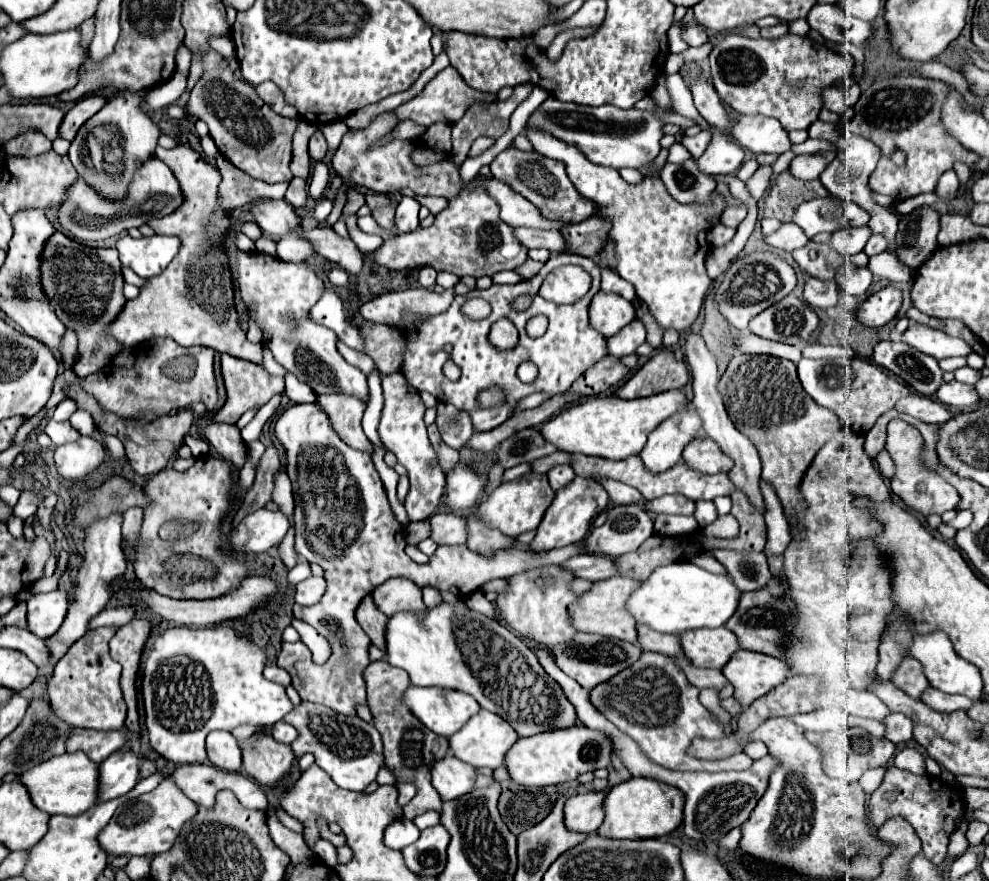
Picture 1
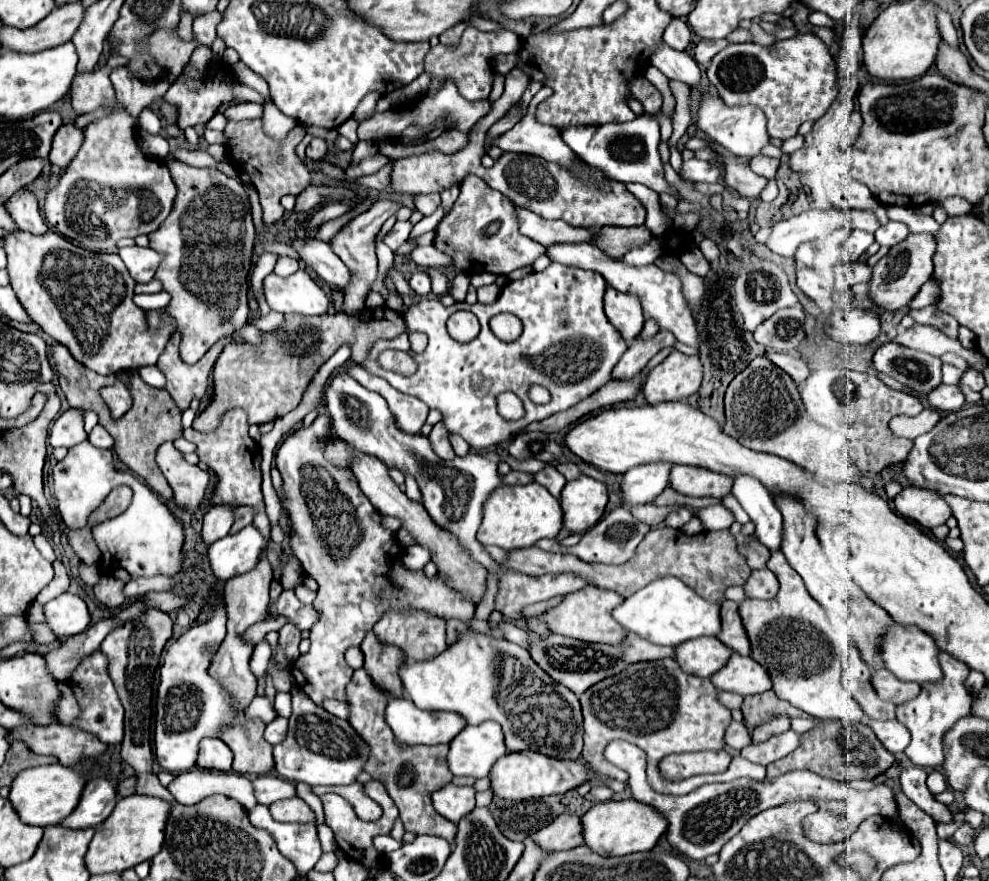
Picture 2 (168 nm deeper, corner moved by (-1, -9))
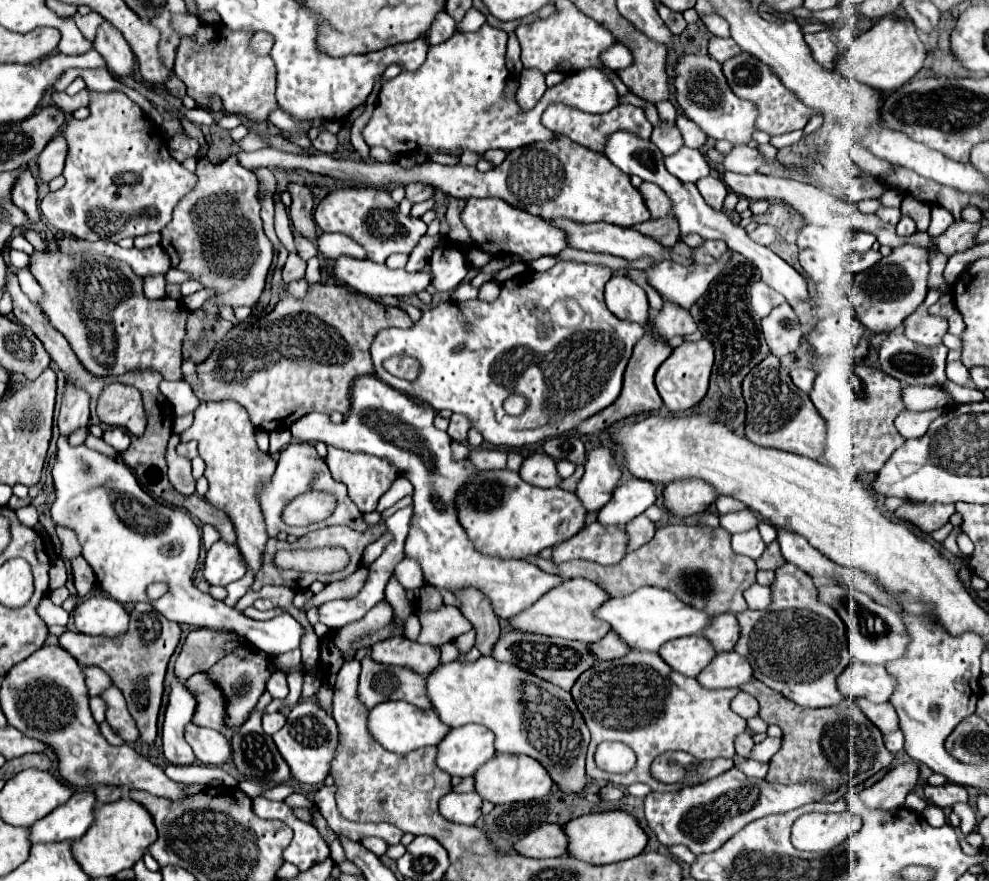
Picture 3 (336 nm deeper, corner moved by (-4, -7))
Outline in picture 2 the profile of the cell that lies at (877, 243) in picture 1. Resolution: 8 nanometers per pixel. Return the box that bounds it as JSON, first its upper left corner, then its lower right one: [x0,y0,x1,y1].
[876,222,908,248]

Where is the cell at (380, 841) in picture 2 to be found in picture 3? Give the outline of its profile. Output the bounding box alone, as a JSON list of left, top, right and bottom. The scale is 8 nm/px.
[361,838,387,856]

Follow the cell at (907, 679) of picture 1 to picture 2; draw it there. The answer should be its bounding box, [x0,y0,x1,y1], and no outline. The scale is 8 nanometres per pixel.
[872,670,920,706]

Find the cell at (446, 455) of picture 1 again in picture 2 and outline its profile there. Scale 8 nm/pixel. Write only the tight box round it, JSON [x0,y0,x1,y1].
[428,422,456,460]

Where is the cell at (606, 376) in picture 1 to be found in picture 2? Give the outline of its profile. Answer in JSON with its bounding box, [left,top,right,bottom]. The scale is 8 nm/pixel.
[612,330,678,380]

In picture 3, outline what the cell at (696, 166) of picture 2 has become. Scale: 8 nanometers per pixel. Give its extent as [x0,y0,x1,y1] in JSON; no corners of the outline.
[665,146,711,182]

